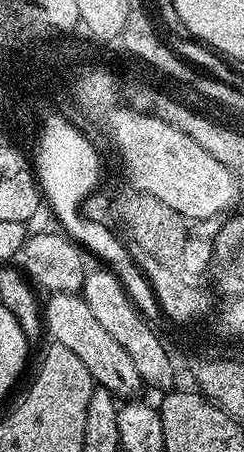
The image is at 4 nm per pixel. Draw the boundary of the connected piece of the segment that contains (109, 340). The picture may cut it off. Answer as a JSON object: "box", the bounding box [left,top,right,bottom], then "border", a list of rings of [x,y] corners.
{"box":[45,294,144,397],"border":[[[52,294],[51,299],[45,303],[45,331],[54,342],[65,345],[65,349],[77,353],[77,358],[85,364],[85,369],[89,369],[91,378],[98,386],[104,387],[116,397],[135,397],[139,387],[144,386],[143,378],[137,373],[137,368],[133,366],[133,360],[104,327],[93,317],[93,312],[89,305],[85,305],[82,294],[78,295],[57,295]]]}

